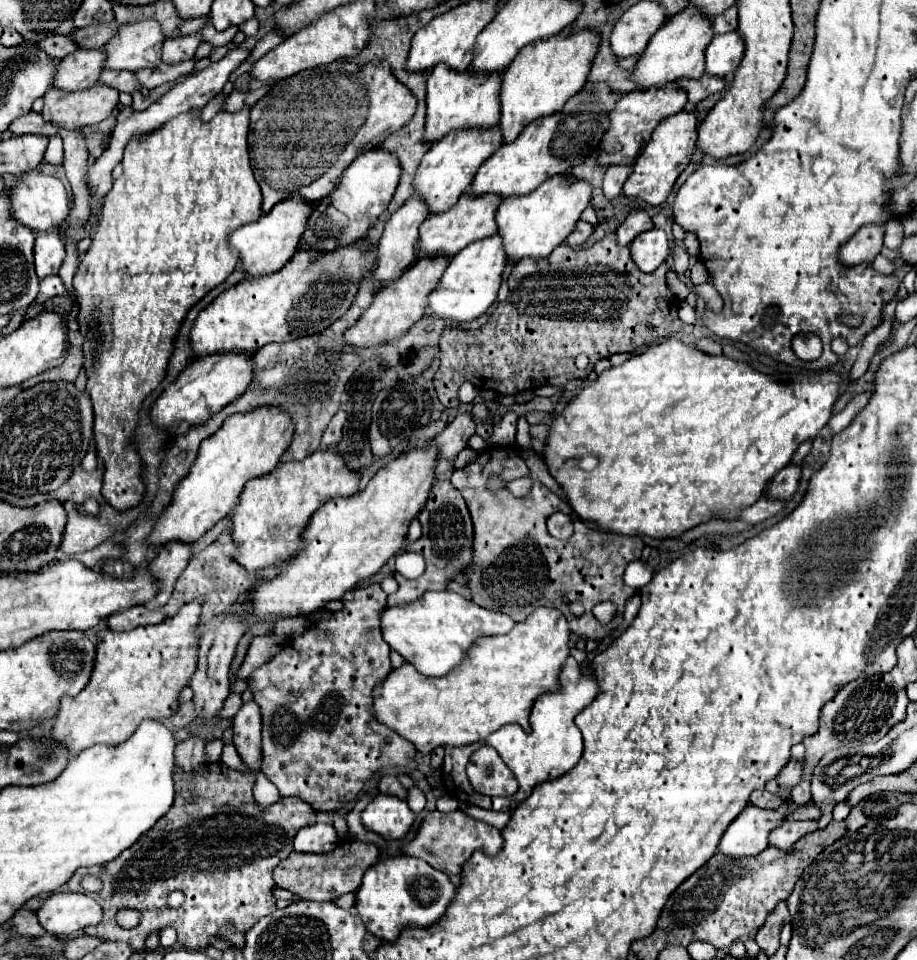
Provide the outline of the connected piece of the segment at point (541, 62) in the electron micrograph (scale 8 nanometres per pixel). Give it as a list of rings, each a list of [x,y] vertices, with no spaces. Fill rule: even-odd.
[[[577,31],[577,35],[561,33],[555,35],[555,39],[543,39],[541,43],[533,43],[533,47],[525,47],[525,51],[521,51],[517,59],[513,59],[509,71],[505,71],[503,75],[499,119],[503,141],[509,143],[517,139],[523,127],[529,125],[533,119],[561,111],[565,101],[585,85],[597,49],[597,31]]]

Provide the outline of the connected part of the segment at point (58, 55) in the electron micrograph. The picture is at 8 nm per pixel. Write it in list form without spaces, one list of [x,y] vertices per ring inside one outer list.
[[[47,35],[43,41],[37,43],[37,47],[41,47],[51,59],[63,59],[77,49],[77,45],[67,39],[67,35]]]

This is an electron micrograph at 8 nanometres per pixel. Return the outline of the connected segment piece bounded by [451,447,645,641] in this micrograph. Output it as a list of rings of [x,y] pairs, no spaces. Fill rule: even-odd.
[[[487,447],[475,463],[455,469],[451,475],[451,483],[461,491],[475,527],[473,559],[465,569],[473,603],[485,609],[509,605],[509,617],[517,623],[525,621],[537,607],[553,607],[565,615],[571,633],[597,641],[611,635],[623,621],[625,603],[639,593],[623,583],[623,573],[627,563],[641,559],[641,551],[645,547],[643,539],[633,537],[631,541],[613,543],[609,535],[587,529],[583,521],[573,521],[575,533],[571,539],[559,541],[549,535],[545,523],[555,511],[569,515],[567,503],[541,483],[533,483],[531,491],[521,499],[515,499],[507,487],[491,493],[487,489],[487,479],[491,475],[499,475],[509,483],[519,477],[529,477],[529,467],[519,453],[509,447]],[[573,601],[581,601],[585,607],[585,615],[579,619],[573,617],[567,607]],[[601,601],[613,601],[617,605],[617,613],[621,613],[615,615],[609,625],[601,625],[591,613],[591,609]]]

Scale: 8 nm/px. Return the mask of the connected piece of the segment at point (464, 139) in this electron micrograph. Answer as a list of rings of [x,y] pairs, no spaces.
[[[491,127],[489,131],[453,131],[453,135],[445,135],[445,139],[433,143],[423,155],[415,175],[415,193],[425,199],[431,213],[441,213],[453,207],[465,193],[465,187],[469,187],[469,181],[473,181],[477,167],[481,167],[481,163],[489,159],[501,145],[503,143],[501,135],[497,135],[497,127]]]

